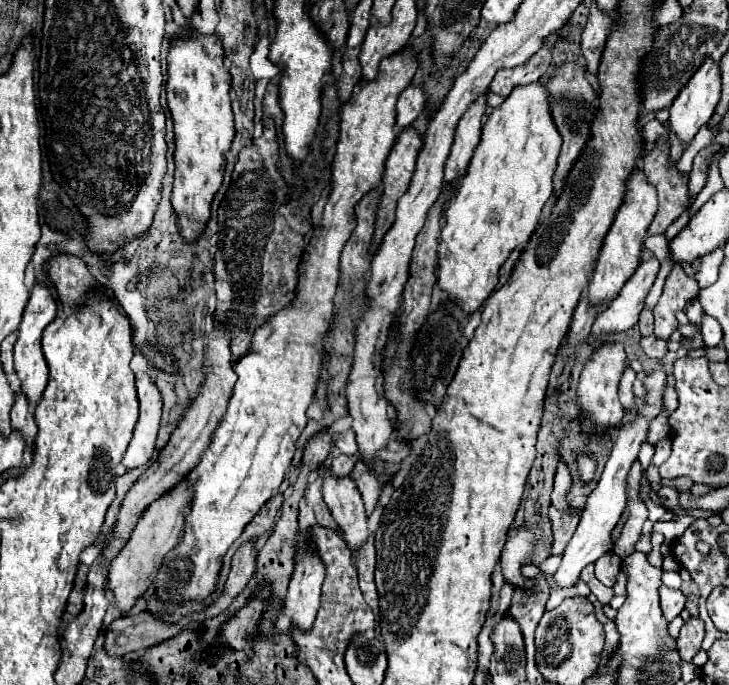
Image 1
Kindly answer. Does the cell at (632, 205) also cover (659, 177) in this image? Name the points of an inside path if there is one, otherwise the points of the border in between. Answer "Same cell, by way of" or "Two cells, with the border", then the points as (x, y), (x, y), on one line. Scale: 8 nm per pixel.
Two cells, with the border (640, 167), (645, 173), (649, 184), (652, 184), (654, 189), (657, 189), (659, 201), (657, 213), (646, 235)

